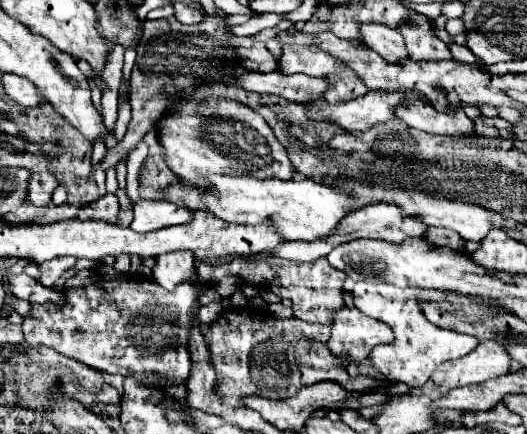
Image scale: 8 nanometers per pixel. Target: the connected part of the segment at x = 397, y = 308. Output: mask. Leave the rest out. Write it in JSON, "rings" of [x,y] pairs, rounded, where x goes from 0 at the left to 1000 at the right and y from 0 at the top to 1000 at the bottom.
{"rings":[[[677,647],[668,671],[676,712],[683,712],[698,730],[710,730],[740,749],[751,776],[744,795],[710,800],[698,827],[744,882],[763,878],[778,892],[801,892],[812,878],[812,859],[824,855],[835,836],[888,818],[892,809],[903,804],[907,790],[899,772],[877,772],[820,749],[805,730],[797,694],[787,694],[797,673],[801,675],[803,666],[791,661],[761,666],[729,647]]]}

